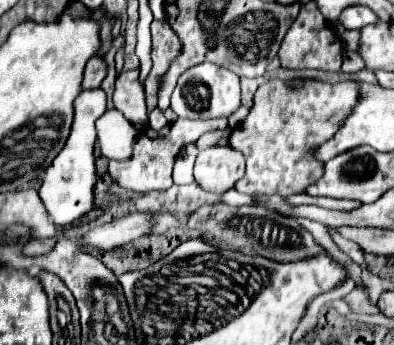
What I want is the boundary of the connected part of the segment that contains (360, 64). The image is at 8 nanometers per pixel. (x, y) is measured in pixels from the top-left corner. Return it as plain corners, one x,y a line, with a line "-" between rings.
347,52
344,56
341,70
345,73
358,72
365,68
364,62
356,52

